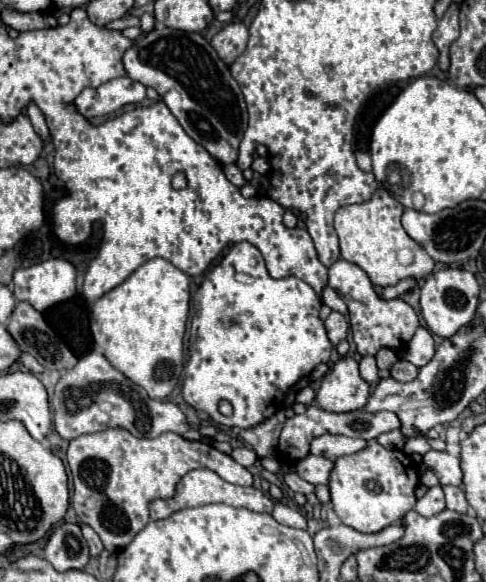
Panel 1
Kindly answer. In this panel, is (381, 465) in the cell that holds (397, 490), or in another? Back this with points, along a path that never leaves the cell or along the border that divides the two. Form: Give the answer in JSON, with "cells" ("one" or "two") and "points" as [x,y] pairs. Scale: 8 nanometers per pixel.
{"cells":"one","points":[[394,481]]}

